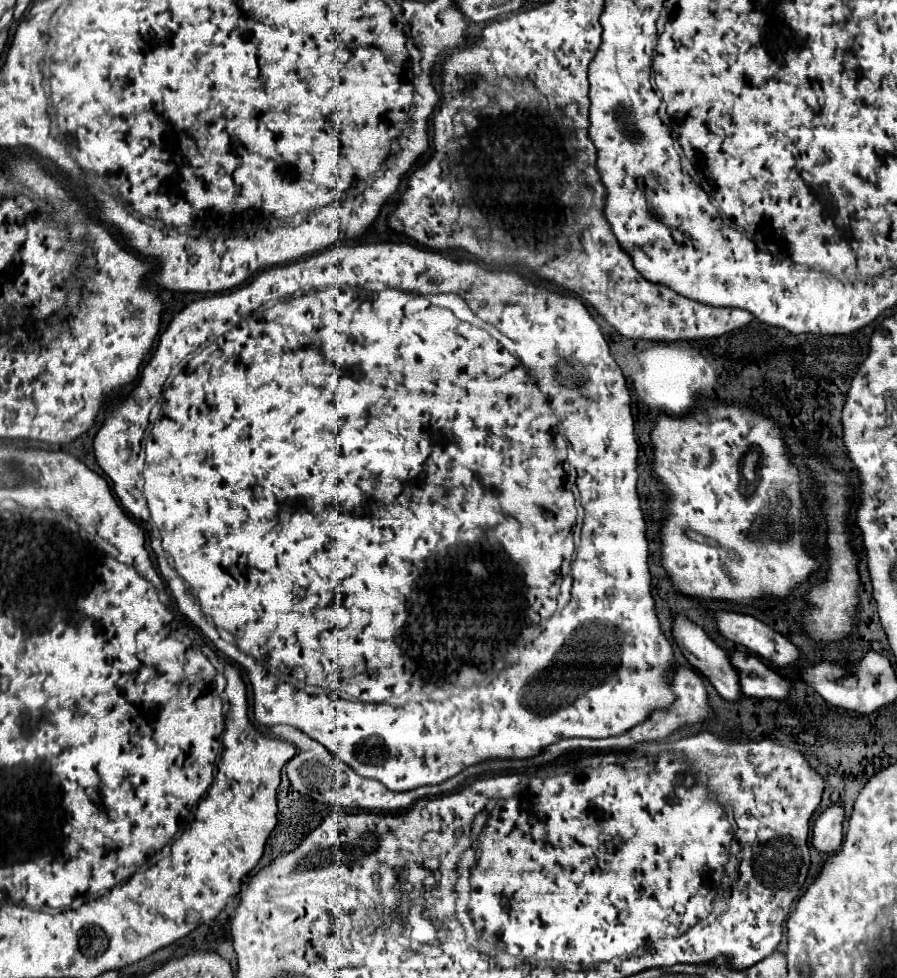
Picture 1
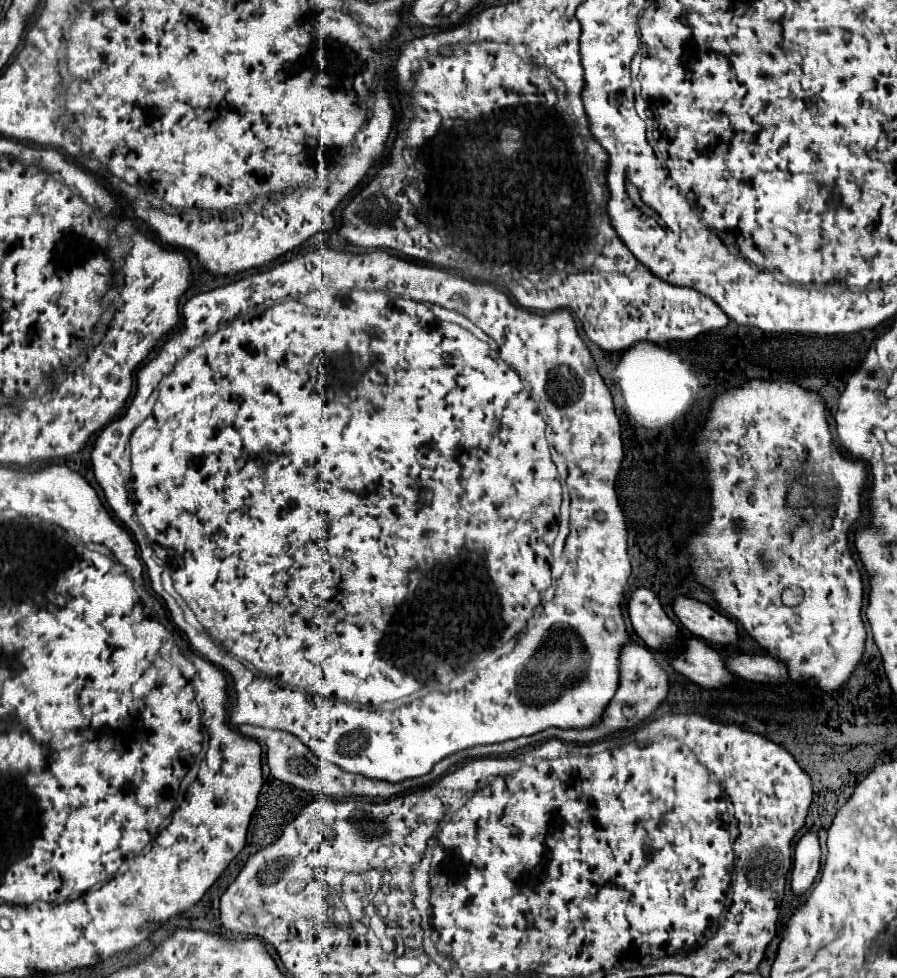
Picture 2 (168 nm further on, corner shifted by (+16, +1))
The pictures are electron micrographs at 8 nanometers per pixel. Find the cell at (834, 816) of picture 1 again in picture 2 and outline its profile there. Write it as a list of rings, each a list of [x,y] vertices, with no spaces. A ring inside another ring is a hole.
[[[806,833],[796,845],[794,869],[792,869],[792,877],[790,877],[792,891],[798,895],[808,891],[818,875],[818,869],[820,869],[818,837],[816,837],[816,833]]]

